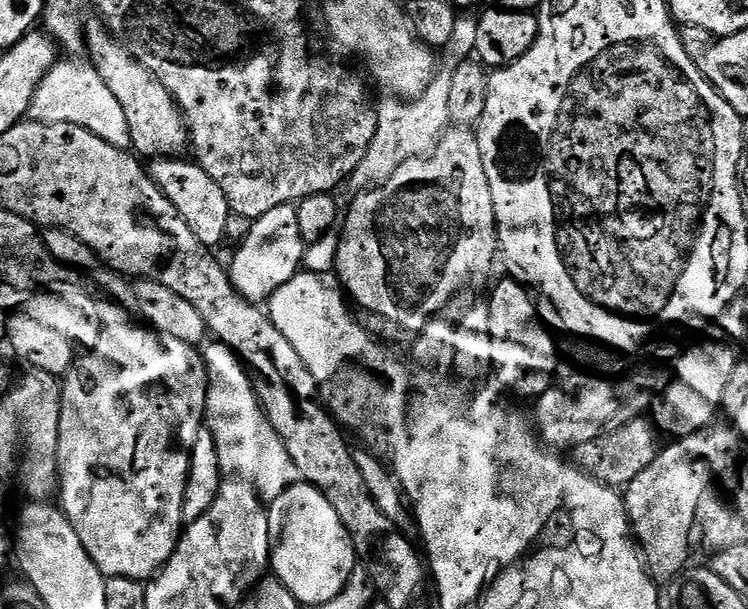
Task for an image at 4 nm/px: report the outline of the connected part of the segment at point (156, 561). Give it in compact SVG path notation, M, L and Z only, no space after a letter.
M137 324L101 327L95 346L87 349L63 377L58 504L105 578L121 576L147 582L174 554L185 527L182 502L190 466L188 452L198 438L198 430L206 424L208 371L197 345L178 342L170 334Z

